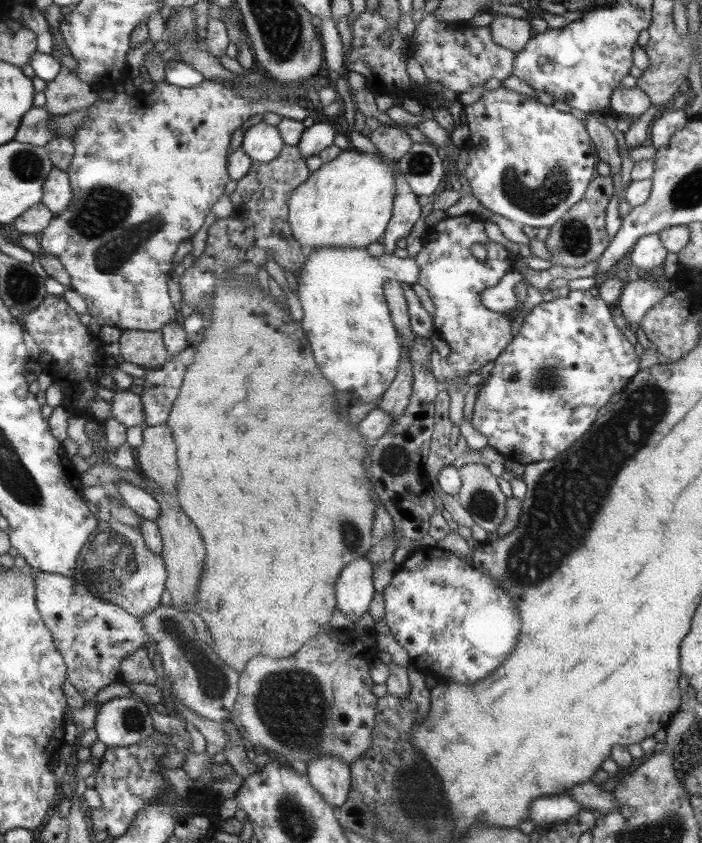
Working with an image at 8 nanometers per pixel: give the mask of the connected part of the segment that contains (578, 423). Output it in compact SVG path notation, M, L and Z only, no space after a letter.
M597 286L588 290L570 288L570 292L565 298L554 297L552 301L542 301L533 307L530 310L530 314L526 314L526 317L523 318L518 335L514 337L513 342L498 356L490 376L480 385L473 410L473 421L471 422L474 428L482 436L487 438L487 444L495 448L503 456L504 461L513 460L514 462L518 462L518 464L524 465L552 460L554 457L560 455L561 452L568 450L570 446L574 446L577 440L580 439L580 436L584 435L593 426L595 423L594 418L598 416L598 410L608 402L608 398L612 394L624 392L625 386L638 374L638 364L641 361L636 356L636 352L634 352L634 346L614 326L610 306L601 299Z

